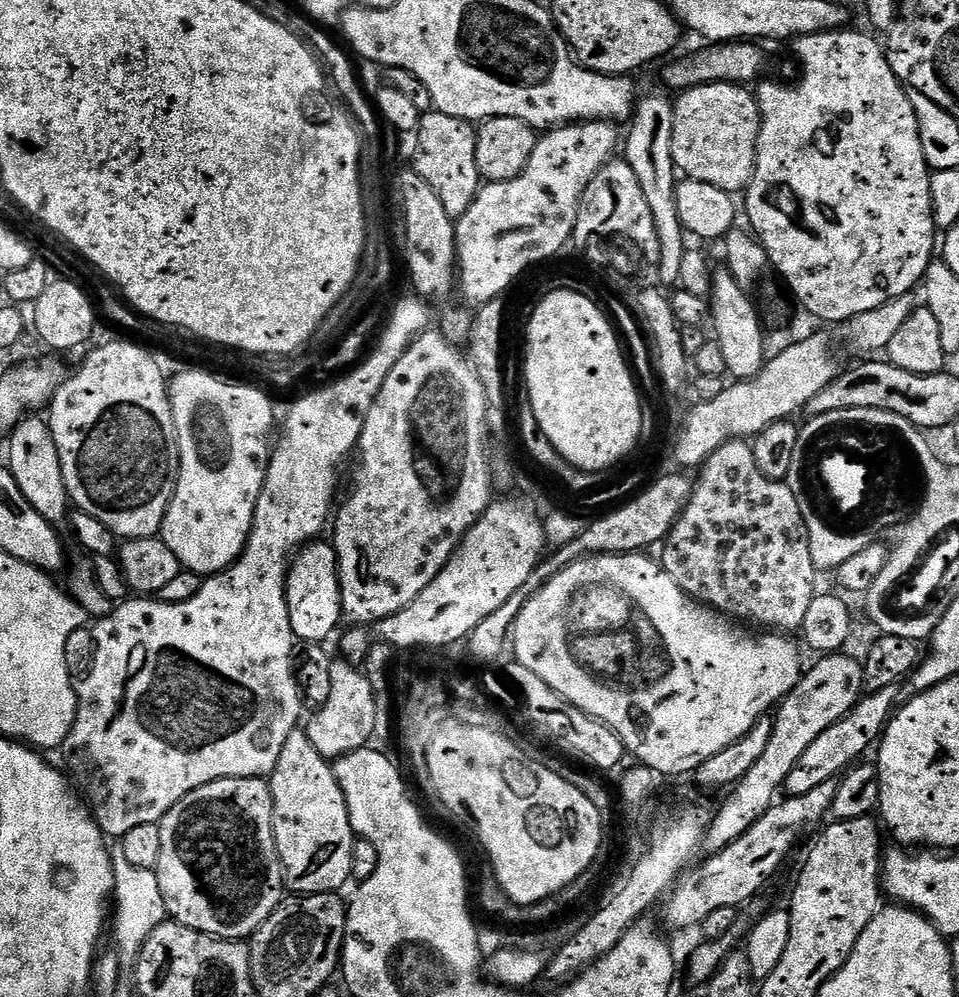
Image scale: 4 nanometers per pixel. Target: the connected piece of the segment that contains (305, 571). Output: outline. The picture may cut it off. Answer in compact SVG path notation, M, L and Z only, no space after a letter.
M309 542L293 555L288 566L288 582L284 585L293 637L306 644L327 641L327 636L342 624L340 568L336 564L336 550L331 543L320 543Z

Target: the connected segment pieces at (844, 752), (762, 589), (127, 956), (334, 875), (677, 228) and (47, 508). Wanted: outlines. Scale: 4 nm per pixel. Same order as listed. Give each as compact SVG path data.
M891 687L861 695L859 702L841 720L834 722L834 726L822 730L822 734L818 734L818 738L814 738L814 742L806 746L802 758L794 762L794 770L786 774L786 782L782 789L783 795L790 797L810 794L814 786L822 786L822 782L836 780L845 769L855 765L861 759L859 756L871 744L873 747L887 728L894 705L897 703L896 692L897 689Z
M747 439L731 440L718 446L718 450L700 465L698 475L688 505L662 541L662 566L666 574L670 574L670 578L674 578L693 600L723 612L733 621L747 622L764 630L779 630L784 634L795 633L802 626L802 618L806 618L806 610L818 592L812 585L818 571L810 558L810 534L798 499L794 498L785 481L766 478L766 474L758 470L758 462L754 462L752 446Z
M117 851L114 856L114 871L116 887L114 889L114 920L116 916L115 951L120 958L121 969L128 970L135 965L140 957L142 946L150 934L168 916L166 902L162 898L162 886L158 886L158 878L153 870L142 870L127 861L124 855Z
M297 730L286 738L282 754L270 777L272 789L272 829L276 853L280 859L280 868L284 871L284 887L289 893L313 896L319 892L339 893L344 883L349 883L352 871L352 842L354 833L348 817L346 798L340 789L340 783L332 772L332 764L324 759L314 745L310 743L307 731Z
M652 92L649 96L641 95L637 99L631 121L627 125L627 128L628 137L625 140L623 137L622 140L622 156L623 159L627 160L630 170L634 170L634 175L638 177L638 186L642 186L642 194L646 198L646 203L649 204L654 218L654 227L658 234L658 246L661 247L660 260L654 265L654 271L660 275L661 282L659 281L659 283L661 285L679 285L684 275L684 256L689 252L690 244L684 241L686 239L686 233L682 222L678 218L678 208L676 206L678 169L674 162L674 154L672 153L672 131L674 130L673 101L671 99L667 100L660 92Z
M36 414L21 419L7 440L6 467L12 473L14 482L18 482L18 490L22 490L26 502L30 502L30 506L34 506L34 510L38 510L38 514L42 514L42 518L46 518L46 522L53 526L60 526L63 520L65 523L70 516L70 501L62 474L62 462L58 458L58 446L54 446L47 419Z

